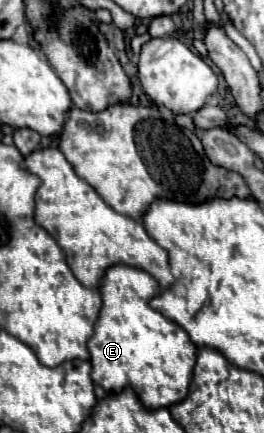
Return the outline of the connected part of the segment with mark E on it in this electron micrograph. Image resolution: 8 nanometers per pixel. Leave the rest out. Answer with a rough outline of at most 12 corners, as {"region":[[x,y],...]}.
{"region":[[113,264],[87,342],[91,378],[147,408],[187,396],[197,346]]}

